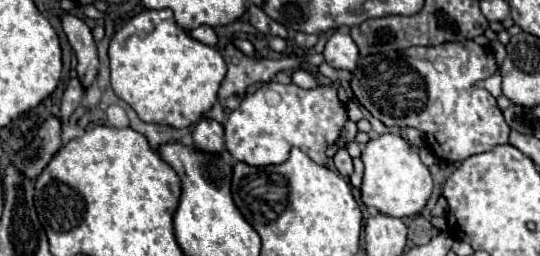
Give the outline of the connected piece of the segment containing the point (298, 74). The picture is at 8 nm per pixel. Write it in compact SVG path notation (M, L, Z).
M302 69L297 70L292 75L292 82L297 86L306 89L315 88L318 85L313 76Z

